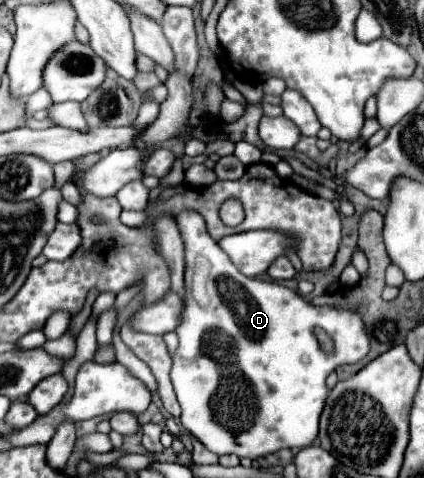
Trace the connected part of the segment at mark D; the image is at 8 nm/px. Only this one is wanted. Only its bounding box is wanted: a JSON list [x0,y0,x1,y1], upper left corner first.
[171,209,369,459]

